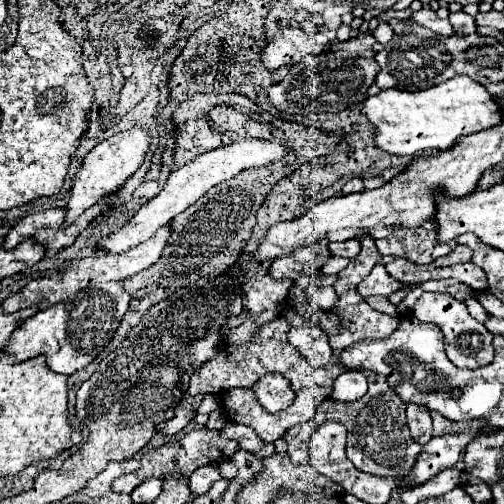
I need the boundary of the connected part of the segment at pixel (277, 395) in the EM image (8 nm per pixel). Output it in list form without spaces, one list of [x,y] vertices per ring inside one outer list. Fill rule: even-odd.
[[[266,374],[252,386],[258,402],[268,412],[284,410],[294,400],[294,390],[290,388],[290,382],[282,374]]]

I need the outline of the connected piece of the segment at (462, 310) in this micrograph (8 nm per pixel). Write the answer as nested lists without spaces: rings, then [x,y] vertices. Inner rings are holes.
[[[424,292],[416,306],[414,306],[414,316],[422,322],[432,322],[438,324],[442,334],[444,334],[444,348],[446,348],[446,356],[450,358],[450,362],[458,368],[480,368],[492,362],[494,358],[494,348],[492,348],[492,334],[486,330],[484,324],[476,322],[470,314],[464,302],[452,298],[450,294],[440,294],[440,292]]]

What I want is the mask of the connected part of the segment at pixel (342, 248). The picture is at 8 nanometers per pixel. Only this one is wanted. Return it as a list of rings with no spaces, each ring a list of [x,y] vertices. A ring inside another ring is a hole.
[[[352,238],[352,240],[344,240],[344,242],[330,242],[328,250],[332,256],[344,256],[344,258],[352,258],[354,254],[360,252],[360,240]]]

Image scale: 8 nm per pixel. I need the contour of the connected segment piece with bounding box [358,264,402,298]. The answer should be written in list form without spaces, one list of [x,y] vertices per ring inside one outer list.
[[[376,264],[372,268],[372,272],[362,280],[362,284],[358,284],[358,294],[362,298],[368,298],[368,296],[376,296],[376,294],[382,294],[382,296],[388,296],[390,292],[402,288],[402,282],[394,280],[386,268],[382,264]]]

